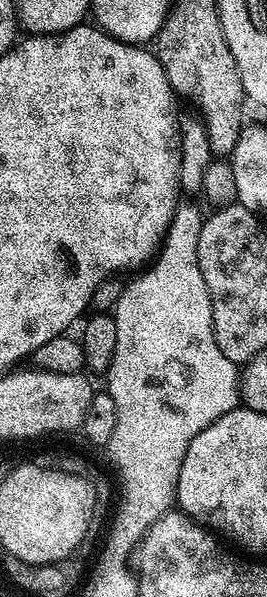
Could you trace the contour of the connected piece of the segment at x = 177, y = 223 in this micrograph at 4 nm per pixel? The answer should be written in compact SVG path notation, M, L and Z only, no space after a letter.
M180 204L174 209L170 227L162 237L162 244L146 268L150 270L143 269L138 272L143 272L143 274L138 274L134 279L129 279L126 282L124 292L112 311L116 320L116 352L112 356L110 369L105 371L104 378L106 378L105 389L112 396L112 400L116 400L116 432L112 432L108 453L110 453L111 460L114 461L117 477L126 477L126 490L130 490L130 494L126 494L126 506L122 506L122 518L118 518L118 530L112 530L113 539L101 549L102 554L97 555L96 561L101 564L102 568L122 568L122 564L124 564L124 568L129 568L132 565L132 559L135 557L142 538L156 524L156 520L160 520L160 516L164 516L167 510L175 505L180 464L184 464L184 452L188 452L188 444L192 444L192 440L196 440L196 436L200 436L200 432L204 432L204 428L208 428L208 424L220 420L220 416L237 410L240 406L242 396L240 370L235 362L228 360L228 356L224 356L224 352L220 352L220 344L216 344L210 293L208 292L208 284L204 284L204 272L200 272L200 264L198 263L198 245L200 244L200 228L203 217L203 211L198 211L194 206Z

